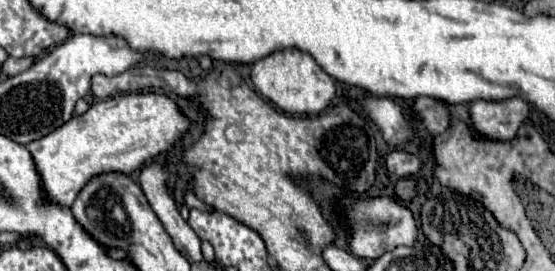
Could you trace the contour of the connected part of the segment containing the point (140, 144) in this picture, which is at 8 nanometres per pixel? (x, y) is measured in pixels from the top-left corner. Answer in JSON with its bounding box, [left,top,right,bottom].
[27,92,193,206]

